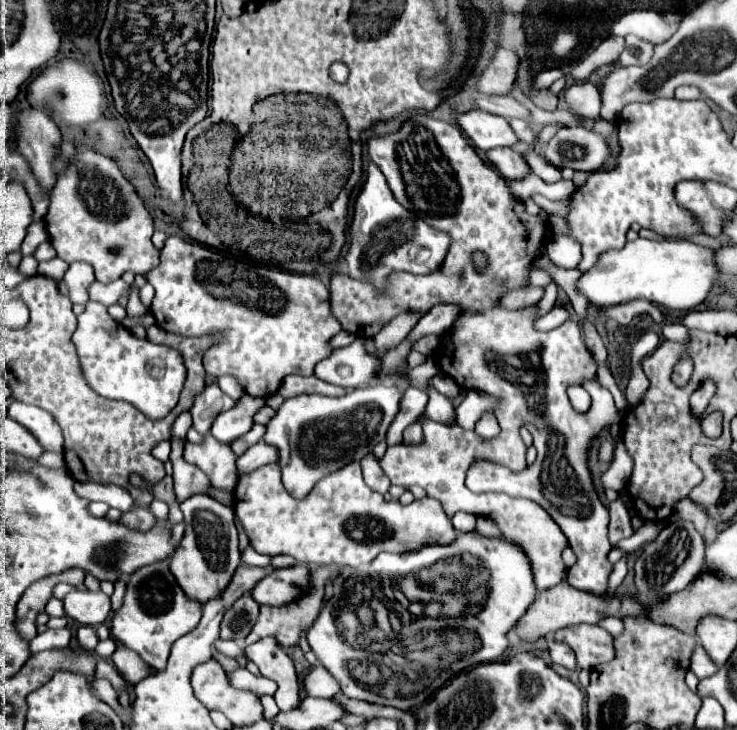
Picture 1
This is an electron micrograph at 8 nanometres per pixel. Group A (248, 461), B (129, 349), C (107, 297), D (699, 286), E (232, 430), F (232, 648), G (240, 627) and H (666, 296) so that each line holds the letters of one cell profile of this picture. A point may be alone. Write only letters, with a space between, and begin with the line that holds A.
A
B
C
D H
E
F
G

